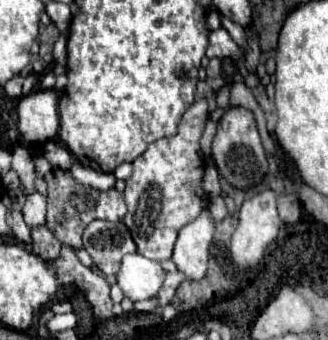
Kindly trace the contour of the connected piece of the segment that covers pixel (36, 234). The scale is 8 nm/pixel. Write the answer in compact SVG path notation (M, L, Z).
M35 226L31 228L31 248L33 254L41 258L57 258L61 242L53 236L53 232L47 226Z

